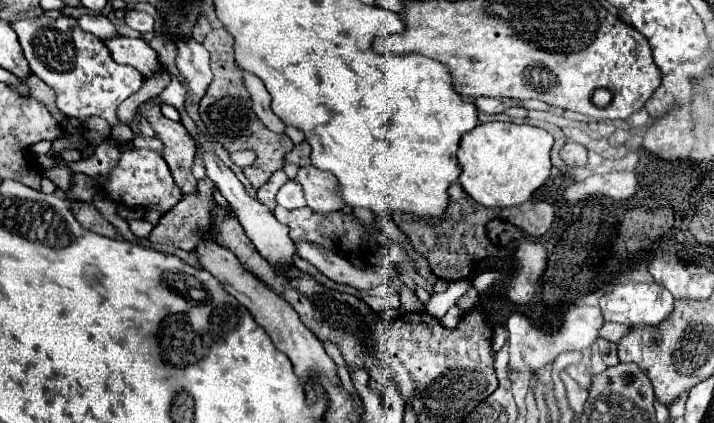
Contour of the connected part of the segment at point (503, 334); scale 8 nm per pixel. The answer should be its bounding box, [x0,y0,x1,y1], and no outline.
[492,325,508,352]

